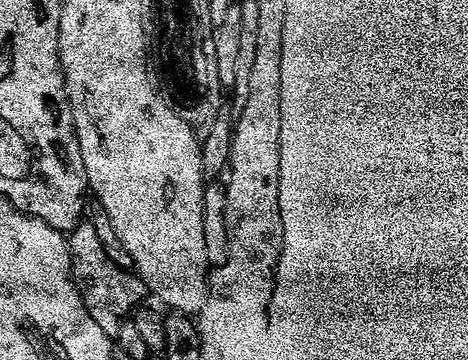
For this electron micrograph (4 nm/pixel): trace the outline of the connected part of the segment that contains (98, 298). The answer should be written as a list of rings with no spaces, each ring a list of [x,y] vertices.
[[[84,224],[75,225],[66,237],[68,254],[72,256],[72,282],[80,292],[90,319],[94,319],[94,323],[98,323],[98,327],[102,327],[108,337],[115,338],[120,324],[133,312],[137,304],[138,281],[131,272],[128,274],[126,270],[120,269],[118,262],[112,261],[111,255],[104,250],[104,241],[100,238],[99,231],[92,225]]]

